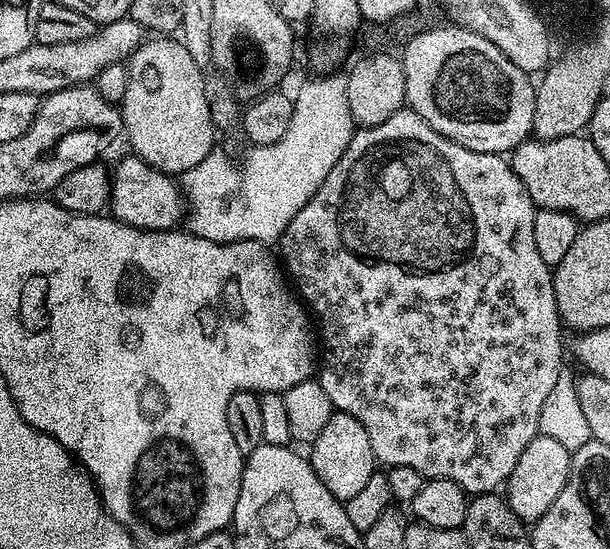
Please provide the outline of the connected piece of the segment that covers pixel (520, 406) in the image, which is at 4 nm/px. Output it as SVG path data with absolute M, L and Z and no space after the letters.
M405 107L398 110L394 115L390 115L390 119L386 119L386 123L378 123L372 129L357 128L352 134L342 159L338 159L338 163L334 163L330 175L326 175L326 179L318 187L318 191L314 196L308 200L306 207L302 207L302 211L298 211L298 215L294 215L294 219L290 219L286 231L278 242L278 248L280 248L281 253L279 253L279 256L282 258L283 268L294 286L295 292L302 298L303 304L310 310L311 316L318 326L319 340L320 337L324 340L322 360L318 365L318 382L326 395L329 396L333 410L358 419L358 423L362 423L362 427L366 427L366 435L370 435L370 447L381 466L401 465L402 467L414 467L414 471L418 471L425 479L434 477L450 479L454 483L458 483L458 487L462 487L464 492L469 495L494 493L507 482L508 477L518 463L518 459L522 459L522 451L526 451L529 443L540 433L542 403L546 403L546 398L550 396L550 391L554 391L554 383L558 383L558 375L562 372L560 360L564 357L564 345L560 342L562 322L560 312L556 306L556 300L554 299L552 269L542 259L542 255L538 255L538 247L534 244L534 219L537 212L537 206L533 205L526 187L522 187L522 179L518 179L518 175L512 170L511 164L501 154L470 151L466 147L446 139L438 131L434 131L434 127L430 127L430 123L426 123L426 119L422 119L422 115L418 115L413 109Z

